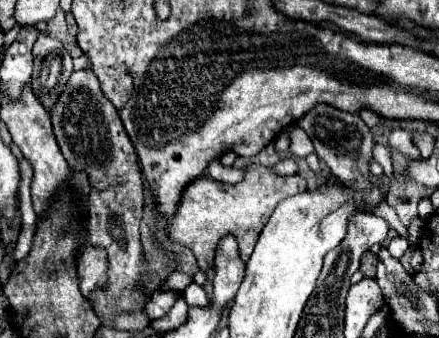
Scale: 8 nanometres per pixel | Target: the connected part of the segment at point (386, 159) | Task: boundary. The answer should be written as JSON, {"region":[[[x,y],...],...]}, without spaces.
{"region":[[[376,144],[374,146],[374,160],[384,168],[384,174],[388,178],[396,176],[394,172],[394,166],[392,166],[392,156],[390,156],[390,148],[388,146],[382,146],[382,144]]]}

